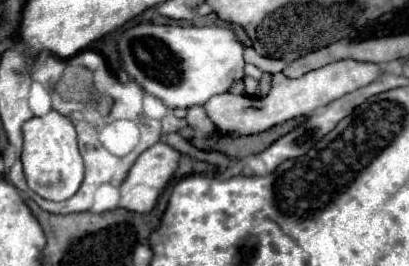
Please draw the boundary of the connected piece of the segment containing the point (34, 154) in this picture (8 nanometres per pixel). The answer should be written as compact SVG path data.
M52 110L46 116L30 118L22 126L22 138L18 139L23 140L20 160L30 190L46 200L68 200L78 192L84 178L84 164L78 152L74 124L66 116Z

